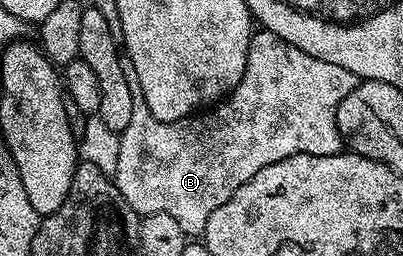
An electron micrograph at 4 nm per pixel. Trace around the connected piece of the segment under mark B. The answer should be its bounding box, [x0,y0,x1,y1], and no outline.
[113,29,361,237]

